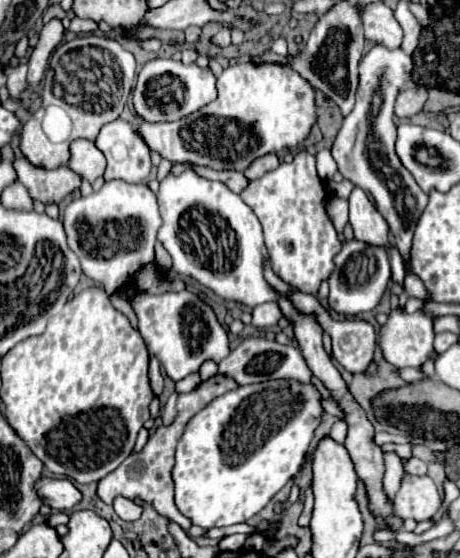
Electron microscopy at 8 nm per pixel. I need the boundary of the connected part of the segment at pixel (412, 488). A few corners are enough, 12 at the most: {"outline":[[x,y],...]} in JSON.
{"outline":[[404,474],[394,498],[400,520],[432,518],[442,498],[428,476]]}

